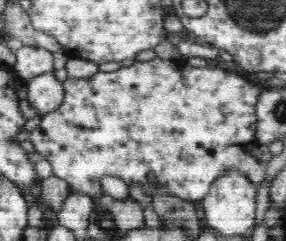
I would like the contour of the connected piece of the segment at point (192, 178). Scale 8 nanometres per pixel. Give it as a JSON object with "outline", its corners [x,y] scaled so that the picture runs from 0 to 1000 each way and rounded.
{"outline":[[[542,237],[531,249],[490,249],[448,278],[420,278],[399,299],[343,295],[304,320],[245,320],[220,340],[224,349],[224,415],[217,432],[189,465],[161,473],[147,485],[140,519],[112,539],[98,581],[119,602],[126,631],[140,635],[185,697],[185,722],[203,739],[224,743],[241,763],[241,780],[259,797],[294,801],[318,817],[357,813],[357,768],[350,747],[360,730],[406,730],[423,739],[455,776],[455,763],[486,763],[503,772],[514,805],[531,805],[531,722],[542,739],[542,763],[556,763],[556,780],[584,788],[594,805],[640,822],[664,838],[706,830],[731,793],[741,755],[783,726],[783,714],[808,710],[822,697],[829,714],[843,714],[864,730],[864,743],[892,780],[909,780],[909,755],[930,739],[937,722],[937,680],[902,672],[888,656],[888,614],[895,614],[899,573],[888,573],[899,535],[895,423],[906,415],[909,365],[888,357],[888,340],[874,344],[846,315],[822,299],[797,299],[790,282],[745,278],[671,278],[640,245],[563,245]]]}

